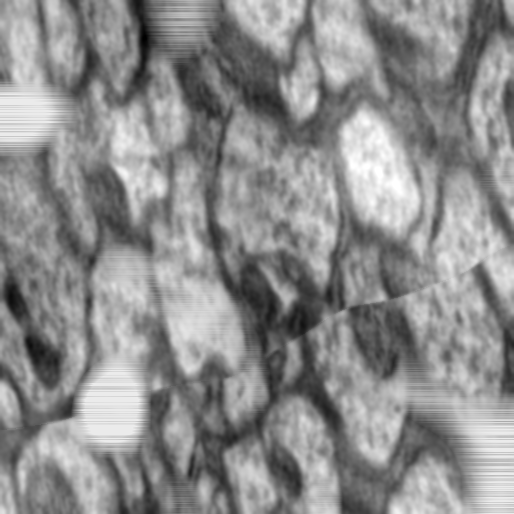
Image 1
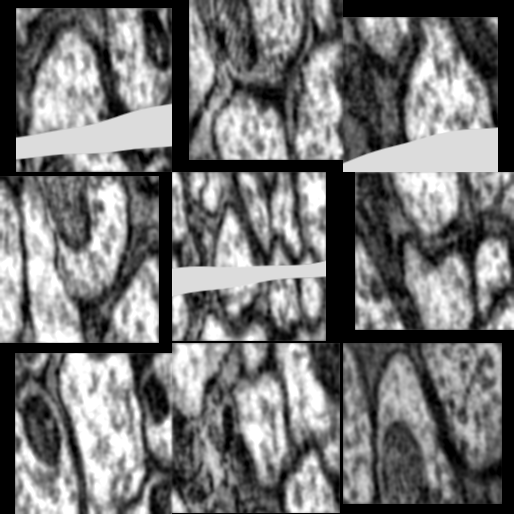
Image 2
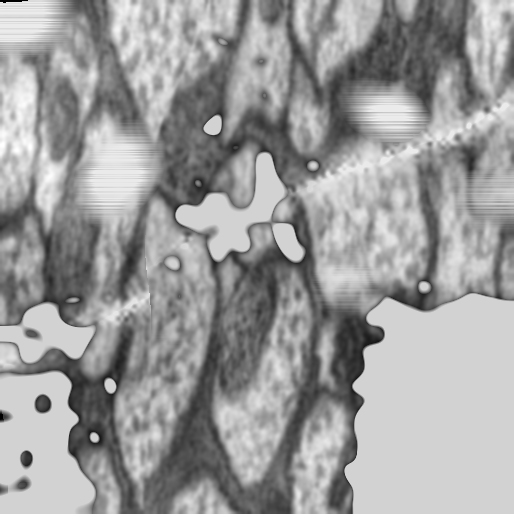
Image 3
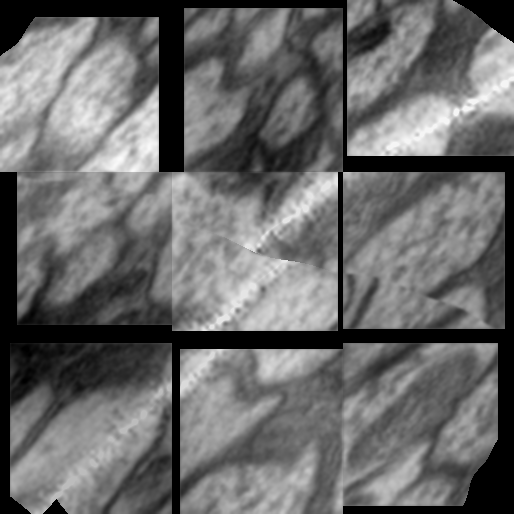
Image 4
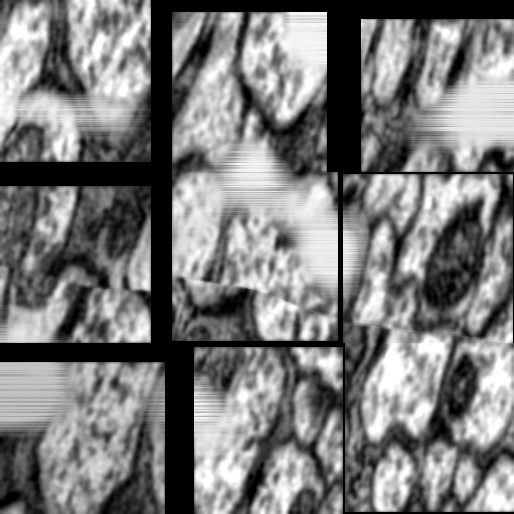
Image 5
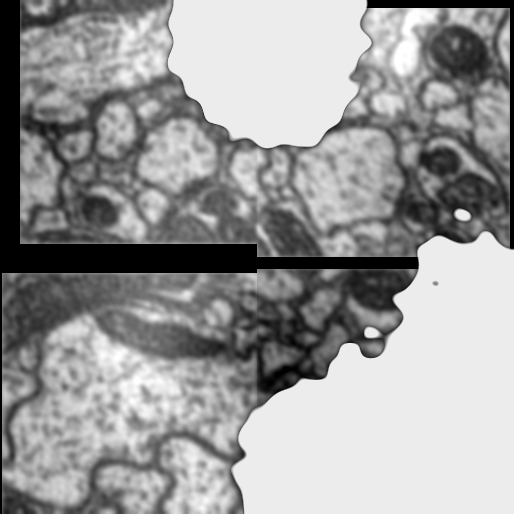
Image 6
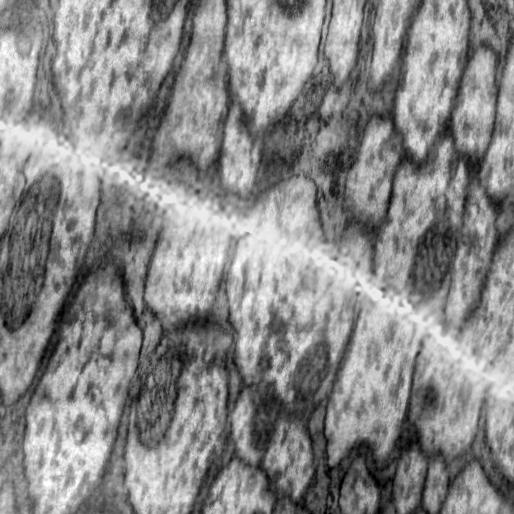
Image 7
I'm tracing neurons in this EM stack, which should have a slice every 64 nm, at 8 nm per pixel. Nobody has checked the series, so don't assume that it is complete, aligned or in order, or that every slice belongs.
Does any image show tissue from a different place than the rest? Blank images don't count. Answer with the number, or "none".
6

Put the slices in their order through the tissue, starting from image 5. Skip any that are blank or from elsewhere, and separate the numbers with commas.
5, 2, 7, 1, 4, 3

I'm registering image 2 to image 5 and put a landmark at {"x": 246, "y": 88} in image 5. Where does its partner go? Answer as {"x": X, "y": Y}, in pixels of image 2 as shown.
{"x": 476, "y": 325}

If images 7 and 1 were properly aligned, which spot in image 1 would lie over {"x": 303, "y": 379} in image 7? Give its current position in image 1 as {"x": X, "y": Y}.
{"x": 266, "y": 304}

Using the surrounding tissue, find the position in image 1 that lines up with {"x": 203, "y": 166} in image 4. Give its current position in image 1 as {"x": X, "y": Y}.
{"x": 237, "y": 276}

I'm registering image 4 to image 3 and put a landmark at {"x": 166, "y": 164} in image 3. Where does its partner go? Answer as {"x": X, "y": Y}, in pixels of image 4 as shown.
{"x": 339, "y": 416}

